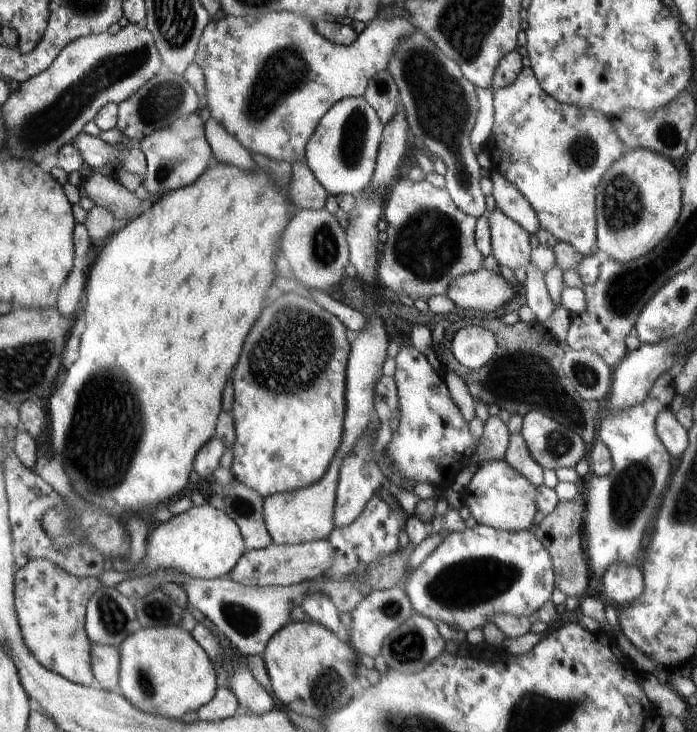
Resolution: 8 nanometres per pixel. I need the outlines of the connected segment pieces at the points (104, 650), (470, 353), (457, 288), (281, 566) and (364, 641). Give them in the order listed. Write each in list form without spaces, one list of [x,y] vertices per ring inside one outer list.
[[[92,644],[91,664],[97,686],[103,690],[114,691],[119,684],[120,652],[111,645]]]
[[[464,326],[452,336],[451,352],[468,370],[478,370],[495,356],[495,337],[484,328]]]
[[[481,269],[452,278],[444,295],[455,304],[456,308],[493,313],[506,302],[510,302],[516,296],[516,292],[514,285],[508,284],[501,274]]]
[[[326,539],[300,545],[272,544],[266,549],[246,550],[227,578],[244,586],[288,587],[308,580],[320,580],[330,564],[332,564],[332,548]]]
[[[400,587],[388,588],[387,590],[367,592],[365,598],[352,612],[350,624],[349,643],[358,655],[378,656],[382,650],[384,640],[400,627],[413,613],[412,604],[408,594]]]

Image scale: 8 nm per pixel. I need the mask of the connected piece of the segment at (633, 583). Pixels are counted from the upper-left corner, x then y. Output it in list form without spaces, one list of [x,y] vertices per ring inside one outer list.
[[[639,565],[608,566],[602,576],[602,584],[609,601],[617,608],[636,602],[644,593],[644,578]]]

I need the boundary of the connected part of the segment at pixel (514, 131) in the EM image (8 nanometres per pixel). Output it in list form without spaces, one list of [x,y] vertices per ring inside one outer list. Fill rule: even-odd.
[[[524,67],[510,86],[494,90],[493,108],[494,125],[485,147],[493,170],[504,176],[528,200],[536,212],[540,228],[551,233],[558,243],[572,244],[582,257],[599,253],[596,248],[596,190],[606,170],[628,151],[614,126],[611,126],[611,118],[596,110],[557,102],[540,88],[530,67]]]

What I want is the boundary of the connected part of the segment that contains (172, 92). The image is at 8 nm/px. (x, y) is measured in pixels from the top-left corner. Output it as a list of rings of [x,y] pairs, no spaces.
[[[164,65],[158,75],[150,78],[138,92],[118,105],[116,128],[130,141],[138,143],[154,132],[168,128],[180,116],[199,112],[198,106],[200,106],[200,98],[198,98],[196,90],[186,83],[183,75],[174,74],[172,70],[168,69],[168,66]]]

